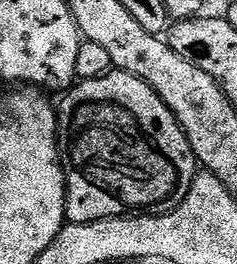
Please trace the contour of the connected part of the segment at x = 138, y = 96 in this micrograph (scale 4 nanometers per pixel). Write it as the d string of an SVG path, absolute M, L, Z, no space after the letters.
M113 71L107 73L105 77L73 84L72 88L63 94L63 97L64 102L59 102L58 105L58 144L64 166L64 183L68 190L64 216L71 224L81 225L82 223L105 221L111 217L125 216L127 213L132 215L159 215L169 213L170 210L179 207L182 199L186 199L186 195L194 183L198 172L198 162L175 113L170 111L170 107L166 107L166 103L162 103L162 99L152 90L151 85L147 85L145 81L129 73Z

